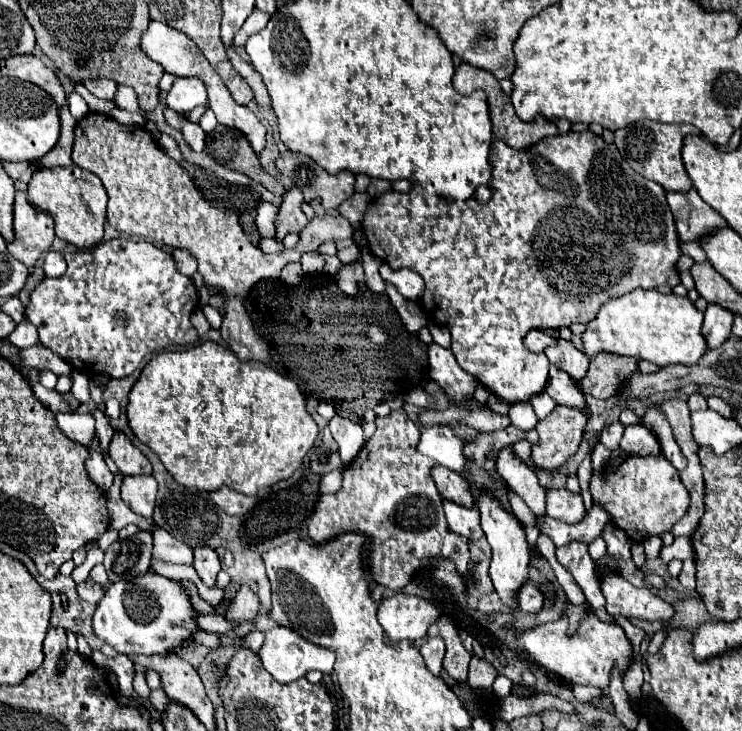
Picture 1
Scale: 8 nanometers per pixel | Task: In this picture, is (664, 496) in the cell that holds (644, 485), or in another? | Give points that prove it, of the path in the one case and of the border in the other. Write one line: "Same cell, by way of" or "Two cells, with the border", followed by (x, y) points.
Same cell, by way of (656, 489)

